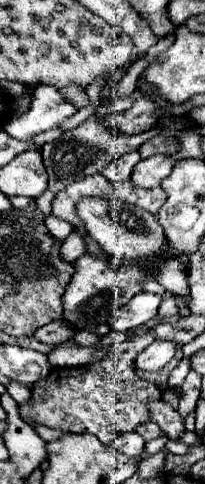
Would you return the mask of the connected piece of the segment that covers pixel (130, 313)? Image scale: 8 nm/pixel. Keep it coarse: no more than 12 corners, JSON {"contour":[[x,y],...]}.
{"contour":[[140,292],[112,310],[107,323],[117,332],[152,320],[162,296]]}

